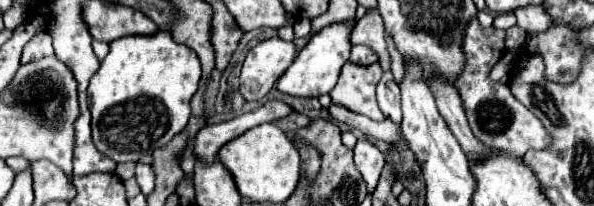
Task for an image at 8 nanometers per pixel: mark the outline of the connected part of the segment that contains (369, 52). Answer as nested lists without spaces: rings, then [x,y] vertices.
[[[355,45],[351,49],[349,61],[355,63],[355,65],[371,65],[371,63],[377,63],[379,57],[377,57],[377,53],[371,47],[367,47],[367,45]]]

